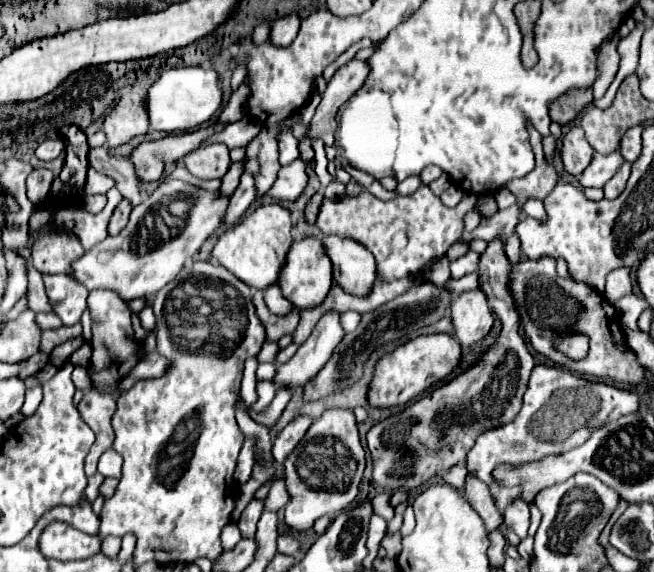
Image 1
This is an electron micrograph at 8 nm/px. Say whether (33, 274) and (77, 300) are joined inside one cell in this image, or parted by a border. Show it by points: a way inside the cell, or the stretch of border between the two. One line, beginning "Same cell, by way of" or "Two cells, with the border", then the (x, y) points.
Two cells, with the border (43, 274), (43, 283), (46, 289), (46, 294), (48, 295), (48, 298), (51, 300), (51, 303), (54, 305), (55, 314)

